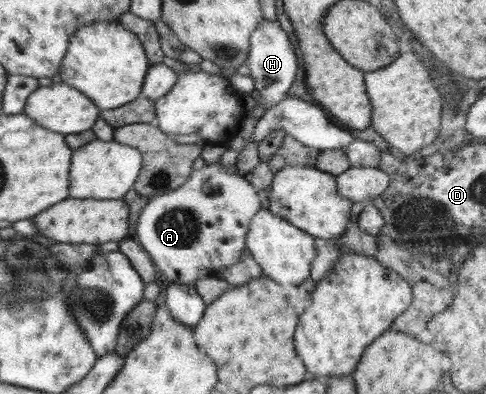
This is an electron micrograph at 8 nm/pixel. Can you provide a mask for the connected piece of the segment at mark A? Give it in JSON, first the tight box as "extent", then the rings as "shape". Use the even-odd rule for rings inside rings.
{"extent":[136,162,262,304],"shape":[[[221,162],[213,163],[210,165],[205,165],[202,169],[193,170],[190,174],[189,180],[180,188],[172,190],[162,196],[152,197],[148,204],[144,206],[142,212],[140,213],[139,219],[136,221],[136,241],[141,244],[141,247],[148,252],[152,262],[157,267],[158,273],[163,279],[168,280],[170,283],[180,283],[180,284],[192,284],[195,289],[199,292],[199,295],[203,299],[205,304],[210,304],[218,297],[224,295],[224,293],[232,288],[229,282],[226,279],[220,278],[220,276],[214,275],[218,272],[220,268],[232,266],[236,264],[242,257],[245,252],[247,252],[247,246],[245,243],[248,228],[252,217],[261,209],[262,202],[258,197],[258,189],[255,186],[252,186],[252,183],[246,181],[244,177],[236,173],[236,166],[230,166],[229,168],[223,167]]]}

